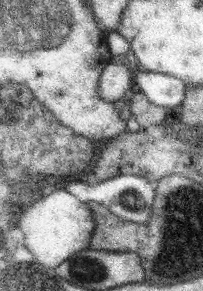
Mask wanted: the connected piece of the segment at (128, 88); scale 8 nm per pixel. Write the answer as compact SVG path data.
M111 60L107 66L104 66L99 82L97 82L97 95L103 101L114 103L123 97L129 95L133 90L131 84L129 69L121 61Z

